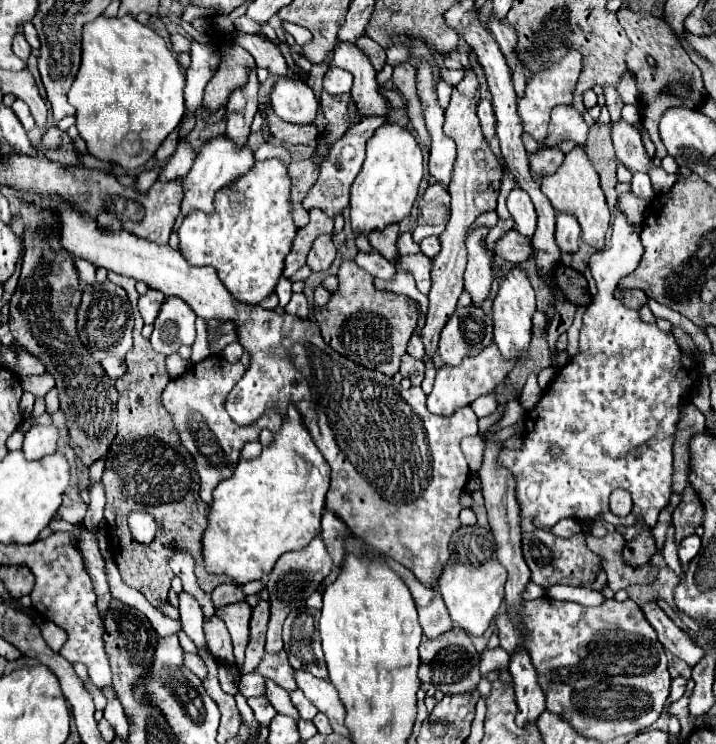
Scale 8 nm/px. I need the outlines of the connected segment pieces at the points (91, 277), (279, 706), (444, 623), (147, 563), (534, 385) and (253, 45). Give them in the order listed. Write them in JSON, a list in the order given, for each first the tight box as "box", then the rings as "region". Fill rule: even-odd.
[{"box":[74,258,96,287],"region":[[[75,258],[74,262],[80,275],[79,283],[83,287],[86,285],[94,285],[96,283],[96,269],[94,266],[82,258]]]},{"box":[266,679,300,721],"region":[[[266,679],[266,689],[268,689],[268,701],[274,705],[274,709],[278,711],[278,713],[284,713],[284,715],[290,715],[292,719],[296,719],[296,721],[300,721],[300,717],[298,717],[298,711],[296,711],[296,707],[292,705],[292,701],[290,701],[290,697],[288,697],[288,693],[282,689],[282,687],[278,687],[274,681],[270,681],[270,679]]]},{"box":[418,593,454,639],"region":[[[440,593],[434,595],[434,599],[428,607],[420,607],[418,613],[420,613],[422,631],[428,639],[434,639],[434,637],[438,637],[438,635],[442,635],[454,627]]]},{"box":[102,332,230,605],"region":[[[133,332],[133,347],[126,353],[128,371],[116,381],[120,391],[118,399],[118,435],[114,437],[110,451],[106,455],[106,469],[102,475],[102,485],[106,493],[104,519],[108,529],[112,529],[114,539],[110,543],[110,553],[120,569],[126,585],[144,593],[144,597],[158,605],[158,599],[166,599],[170,581],[174,577],[168,567],[168,557],[174,549],[188,549],[196,559],[198,585],[210,593],[220,583],[230,583],[224,575],[210,575],[202,563],[202,531],[206,529],[208,505],[198,497],[200,477],[196,473],[194,459],[182,447],[180,437],[174,429],[172,417],[162,405],[162,391],[170,377],[166,373],[164,357],[152,349],[152,345],[141,333]],[[130,509],[148,511],[156,523],[158,531],[150,545],[142,545],[130,535],[128,515]]]},{"box":[518,373,542,411],"region":[[[532,373],[527,378],[518,401],[526,411],[530,411],[535,408],[541,397],[542,389],[538,385],[537,374]]]},{"box":[234,31,288,79],"region":[[[236,31],[234,37],[236,37],[236,43],[238,43],[240,47],[244,47],[250,55],[254,55],[256,65],[268,69],[276,79],[286,77],[286,69],[288,69],[288,67],[286,67],[286,61],[284,61],[284,57],[282,57],[280,49],[278,49],[274,43],[264,41],[264,39],[260,39],[258,35],[246,35],[246,33],[240,33],[240,31]]]}]

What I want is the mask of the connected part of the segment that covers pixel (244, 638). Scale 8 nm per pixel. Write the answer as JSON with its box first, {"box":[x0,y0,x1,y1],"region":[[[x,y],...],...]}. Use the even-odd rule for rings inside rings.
{"box":[216,603,250,675],"region":[[[232,603],[232,605],[224,605],[216,609],[216,615],[222,617],[222,621],[226,623],[230,635],[232,635],[232,643],[234,643],[234,657],[236,657],[236,669],[242,675],[242,665],[244,665],[244,649],[248,643],[248,625],[250,625],[250,605],[248,603]]]}

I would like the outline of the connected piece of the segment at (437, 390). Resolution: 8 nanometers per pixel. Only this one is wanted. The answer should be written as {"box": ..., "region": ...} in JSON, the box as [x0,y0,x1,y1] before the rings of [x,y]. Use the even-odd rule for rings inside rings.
{"box":[428,343,518,415],"region":[[[492,343],[486,349],[482,349],[480,355],[464,357],[464,361],[458,367],[450,367],[450,365],[438,367],[432,393],[428,395],[428,409],[436,415],[456,413],[458,409],[470,405],[474,399],[478,399],[480,395],[488,395],[490,391],[494,391],[494,387],[506,379],[506,375],[514,369],[516,363],[518,363],[518,359],[506,361],[502,357],[502,353],[498,353],[498,347]]]}

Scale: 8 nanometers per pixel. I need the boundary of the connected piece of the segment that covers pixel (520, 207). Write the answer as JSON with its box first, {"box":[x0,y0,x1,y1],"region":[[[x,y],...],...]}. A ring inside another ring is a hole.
{"box":[508,187,536,239],"region":[[[514,187],[512,193],[508,195],[508,211],[516,221],[516,229],[530,239],[536,231],[536,209],[522,189]]]}

